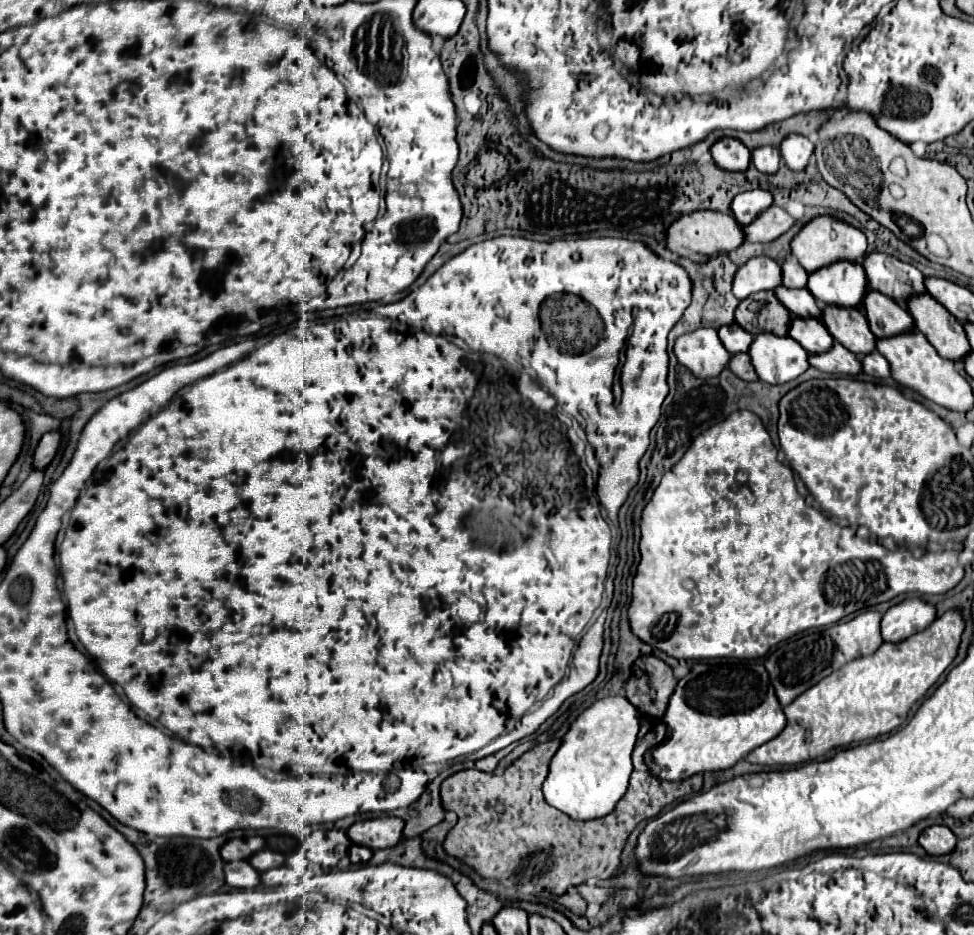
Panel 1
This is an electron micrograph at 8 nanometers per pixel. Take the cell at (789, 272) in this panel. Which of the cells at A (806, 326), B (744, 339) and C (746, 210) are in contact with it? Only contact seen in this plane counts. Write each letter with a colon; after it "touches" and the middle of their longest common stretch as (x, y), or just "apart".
A: apart
B: apart
C: apart

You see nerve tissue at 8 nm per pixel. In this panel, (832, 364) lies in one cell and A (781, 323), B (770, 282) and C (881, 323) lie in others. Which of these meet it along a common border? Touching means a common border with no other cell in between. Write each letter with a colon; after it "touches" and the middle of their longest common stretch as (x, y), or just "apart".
A: apart
B: apart
C: apart

